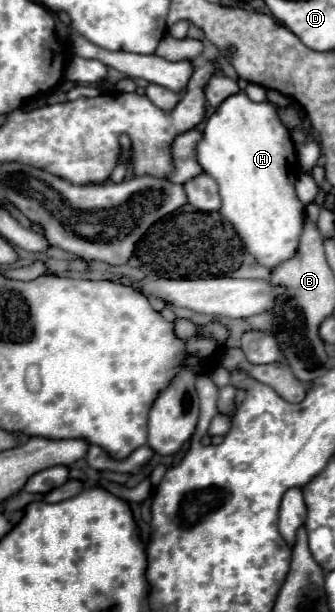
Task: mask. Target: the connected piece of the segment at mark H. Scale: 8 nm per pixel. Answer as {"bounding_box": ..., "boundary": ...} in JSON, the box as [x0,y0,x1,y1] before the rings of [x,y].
{"bounding_box":[195,92,305,270],"boundary":[[[245,92],[227,96],[205,120],[205,130],[195,154],[203,172],[213,176],[219,184],[219,196],[223,200],[223,206],[219,210],[221,216],[233,224],[233,228],[243,238],[247,250],[257,258],[257,262],[273,270],[283,260],[289,260],[299,246],[305,206],[295,196],[295,182],[299,178],[295,146],[289,128],[283,126],[279,120],[275,104],[253,102],[245,96]]]}

